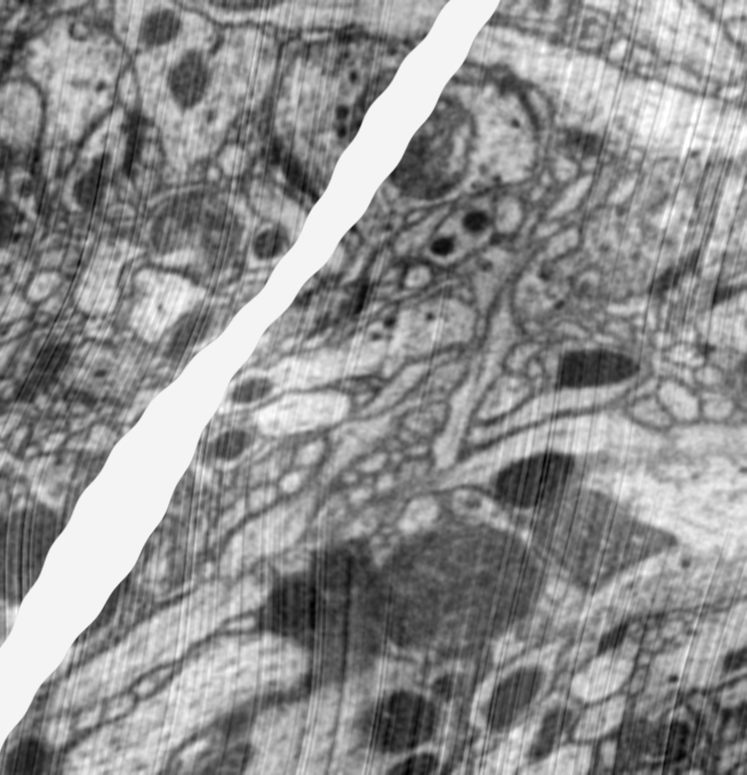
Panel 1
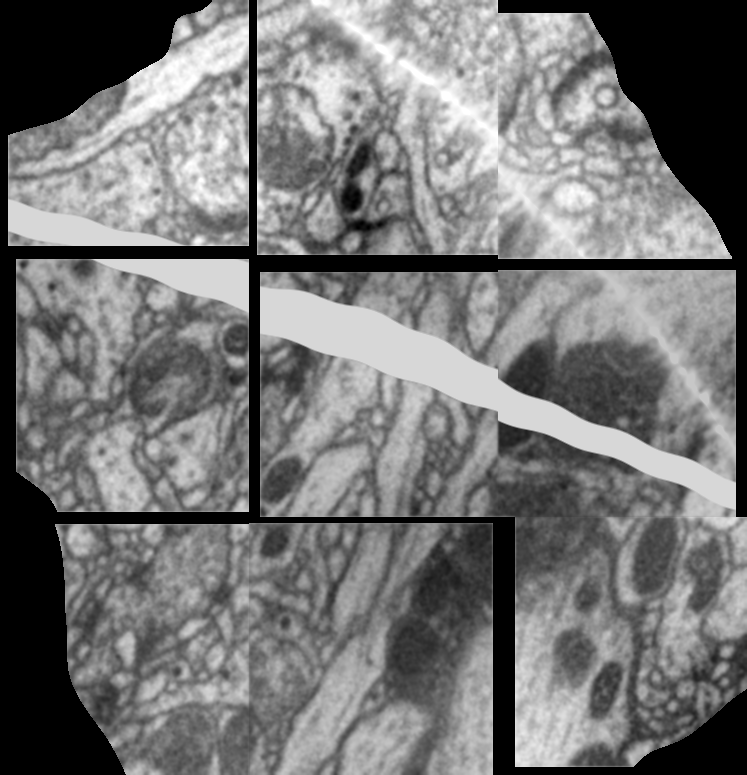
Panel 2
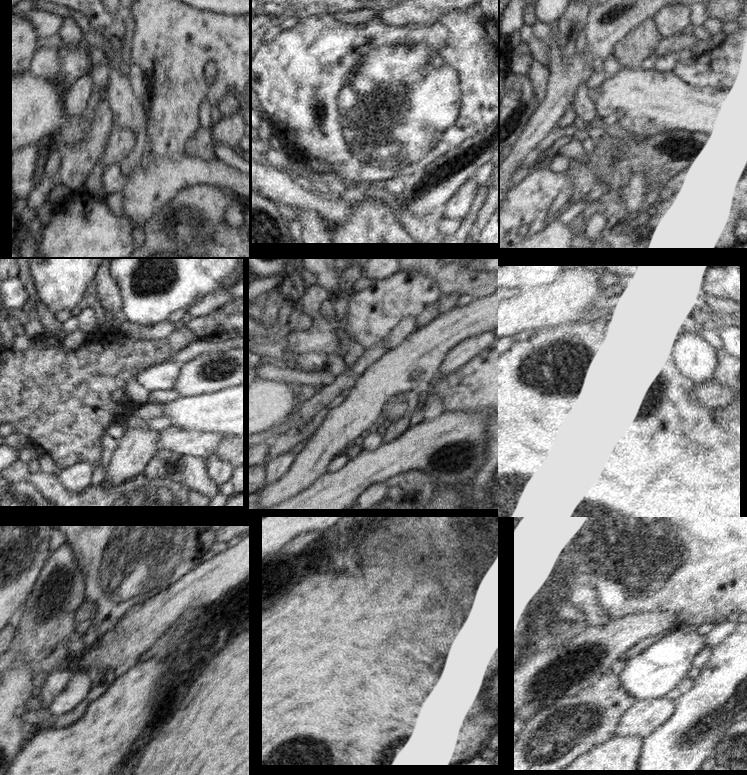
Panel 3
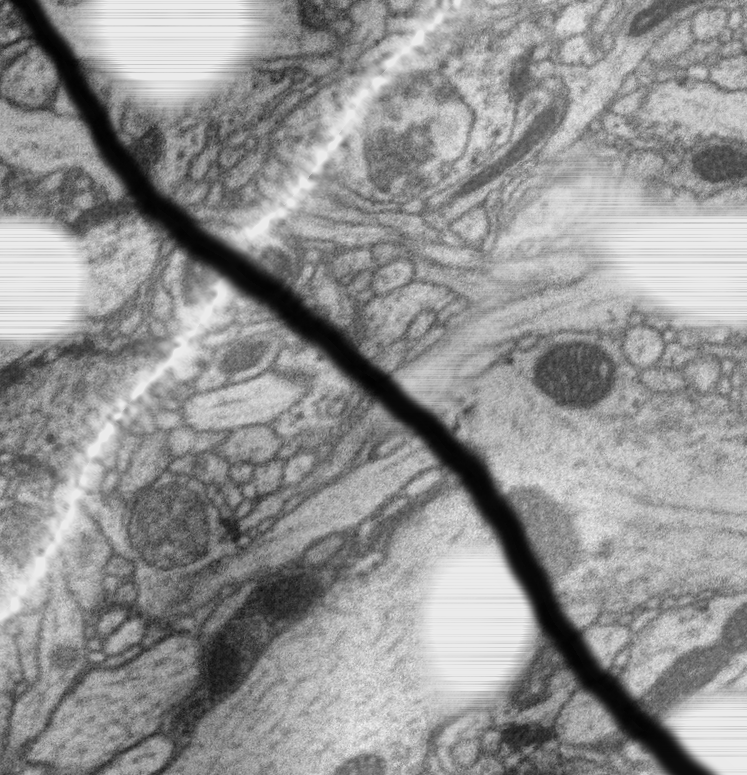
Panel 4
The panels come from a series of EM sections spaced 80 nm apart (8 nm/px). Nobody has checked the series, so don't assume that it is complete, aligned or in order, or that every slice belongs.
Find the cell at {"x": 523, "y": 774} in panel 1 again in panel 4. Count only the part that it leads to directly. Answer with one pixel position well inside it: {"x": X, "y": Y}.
{"x": 596, "y": 712}

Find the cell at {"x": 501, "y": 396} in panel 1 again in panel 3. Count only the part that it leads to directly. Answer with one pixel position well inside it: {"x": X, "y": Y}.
{"x": 465, "y": 352}

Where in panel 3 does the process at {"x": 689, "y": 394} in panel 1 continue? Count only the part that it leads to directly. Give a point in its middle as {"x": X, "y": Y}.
{"x": 695, "y": 358}

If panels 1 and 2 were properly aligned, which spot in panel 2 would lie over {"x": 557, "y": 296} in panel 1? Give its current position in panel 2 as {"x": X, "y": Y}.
{"x": 465, "y": 176}

